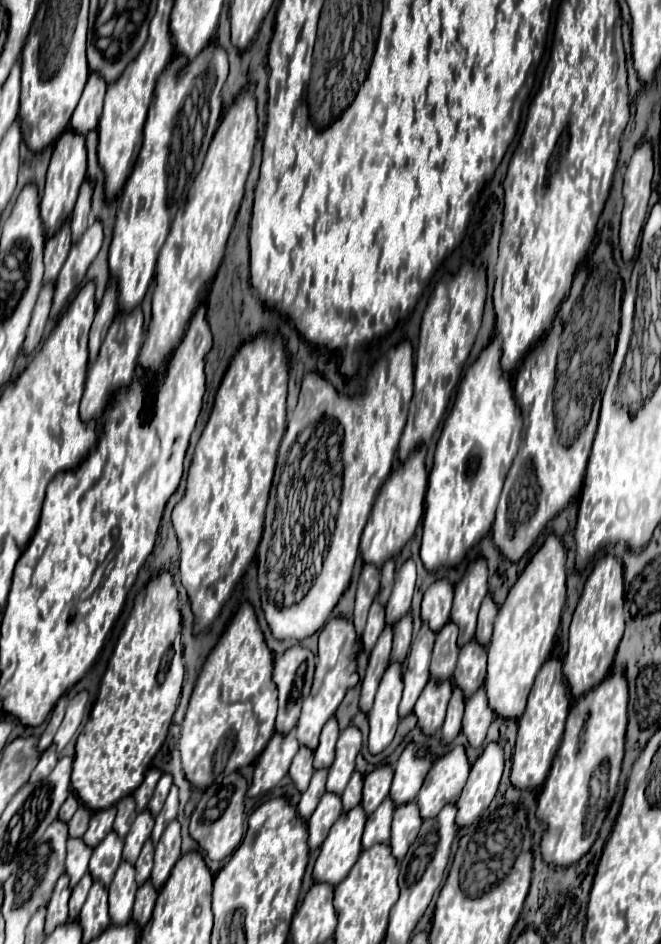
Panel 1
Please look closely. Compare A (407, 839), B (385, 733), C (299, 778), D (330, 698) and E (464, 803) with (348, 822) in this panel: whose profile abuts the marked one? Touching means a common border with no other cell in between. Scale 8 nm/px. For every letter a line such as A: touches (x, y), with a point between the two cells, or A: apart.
A: apart
B: apart
C: apart
D: apart
E: apart

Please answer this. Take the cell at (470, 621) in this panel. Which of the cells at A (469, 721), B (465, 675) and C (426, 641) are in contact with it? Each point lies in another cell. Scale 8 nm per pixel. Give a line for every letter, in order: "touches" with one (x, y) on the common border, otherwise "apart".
A: apart
B: touches (467, 643)
C: apart

